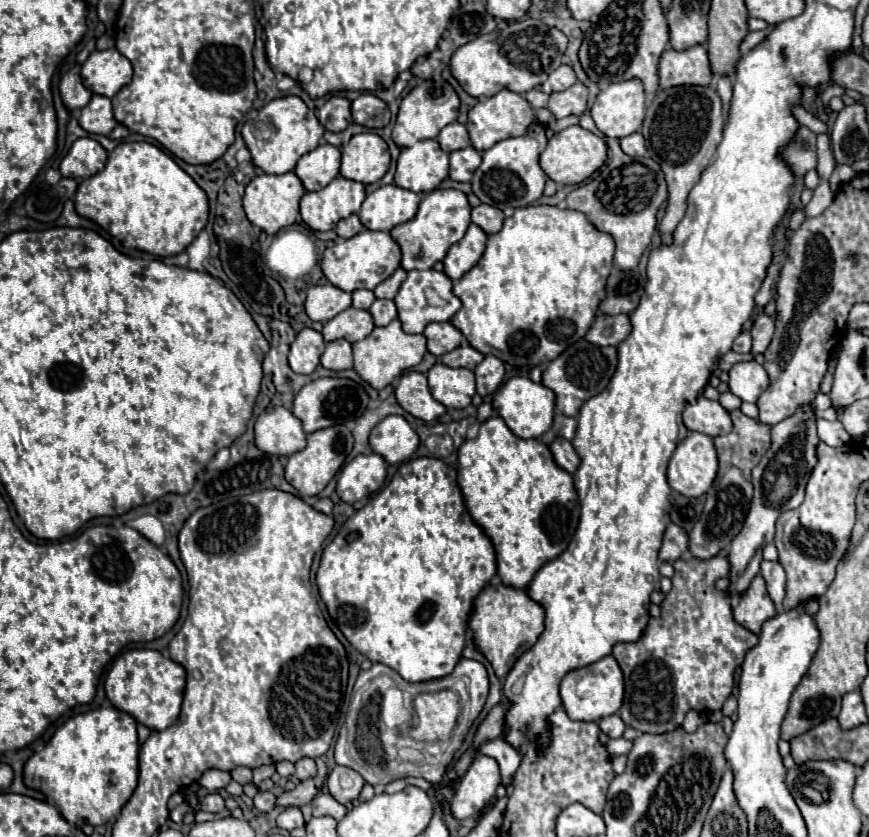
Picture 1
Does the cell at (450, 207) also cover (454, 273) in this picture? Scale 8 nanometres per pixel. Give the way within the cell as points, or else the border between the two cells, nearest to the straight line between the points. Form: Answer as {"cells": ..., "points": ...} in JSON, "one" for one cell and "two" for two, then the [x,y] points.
{"cells":"two","points":[[443,262],[451,245],[454,245],[465,236],[472,222]]}

